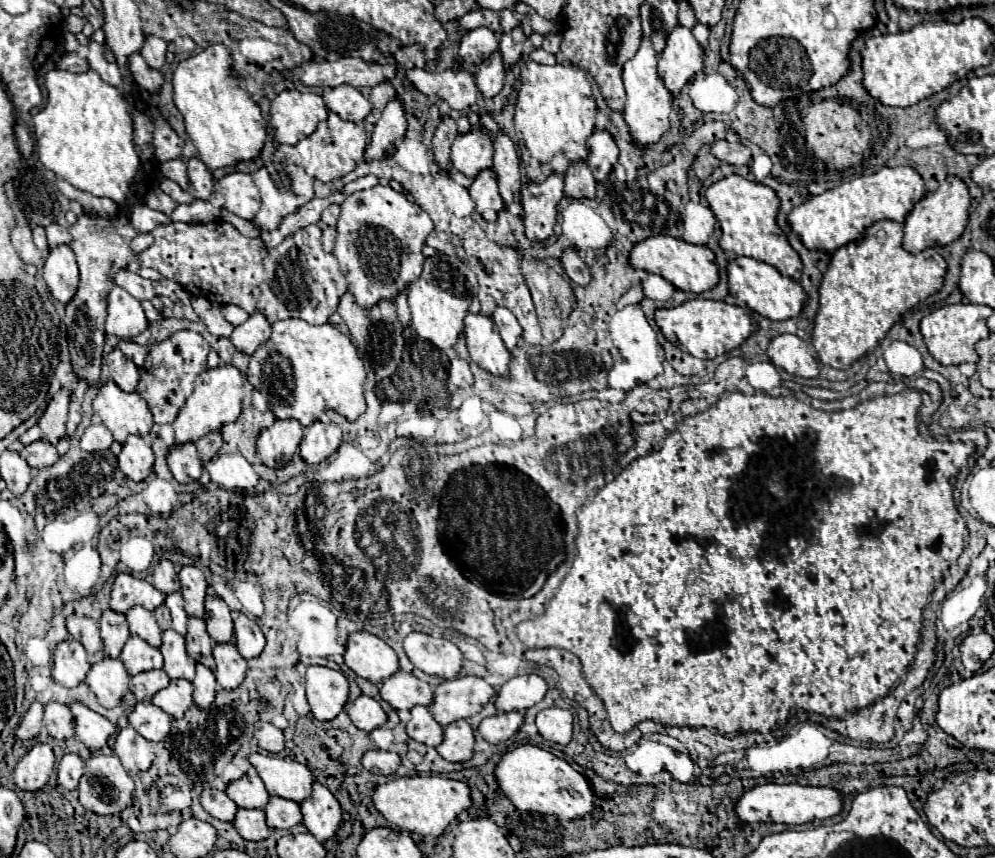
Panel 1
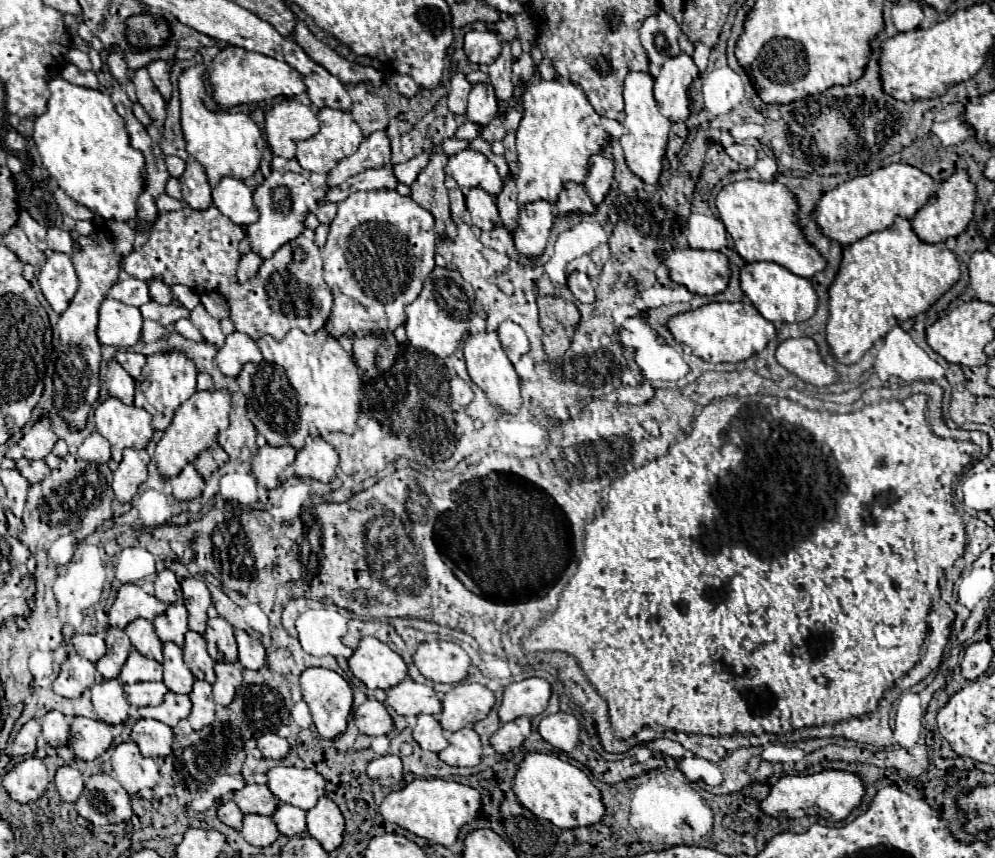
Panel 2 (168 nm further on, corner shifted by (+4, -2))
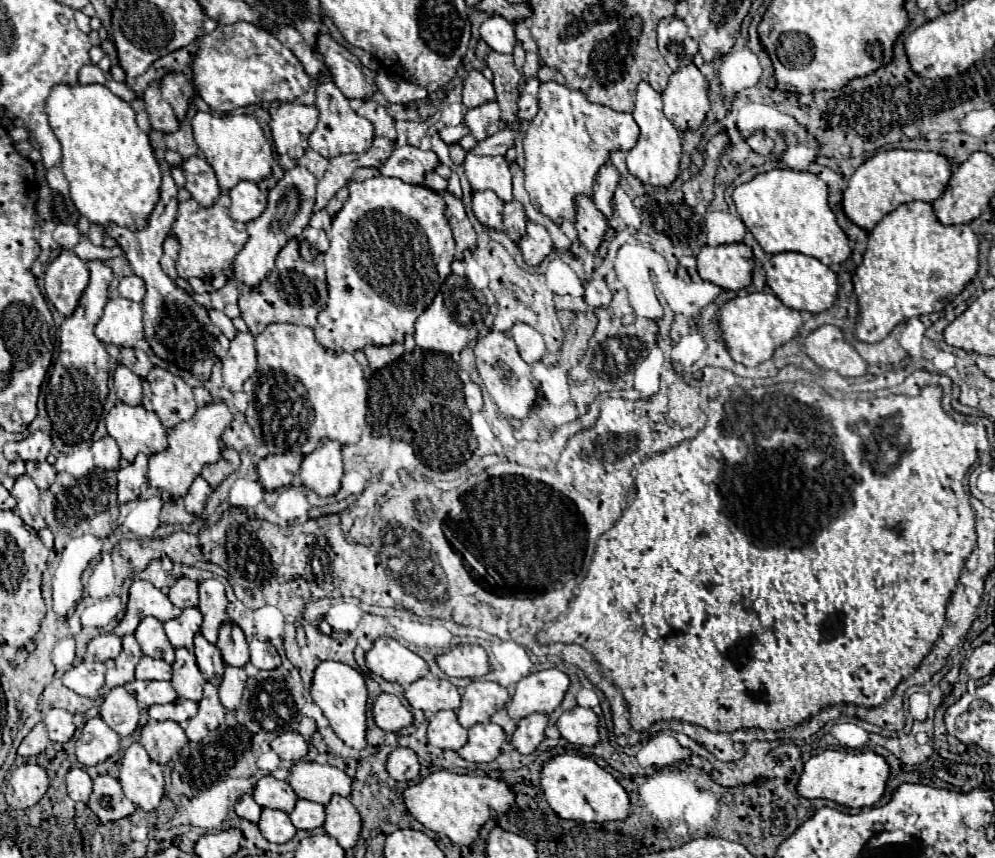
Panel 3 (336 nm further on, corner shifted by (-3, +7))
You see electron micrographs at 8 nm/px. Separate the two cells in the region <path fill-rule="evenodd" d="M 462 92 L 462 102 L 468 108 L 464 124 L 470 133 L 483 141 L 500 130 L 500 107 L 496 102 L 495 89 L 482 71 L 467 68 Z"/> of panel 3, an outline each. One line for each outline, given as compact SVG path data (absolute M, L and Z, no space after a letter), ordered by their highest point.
M467 68L462 92L462 102L468 109L496 101L492 81L487 80L480 70Z
M485 102L485 104L476 108L467 109L466 112L464 124L467 124L470 133L477 140L483 141L500 130L500 107L498 102Z

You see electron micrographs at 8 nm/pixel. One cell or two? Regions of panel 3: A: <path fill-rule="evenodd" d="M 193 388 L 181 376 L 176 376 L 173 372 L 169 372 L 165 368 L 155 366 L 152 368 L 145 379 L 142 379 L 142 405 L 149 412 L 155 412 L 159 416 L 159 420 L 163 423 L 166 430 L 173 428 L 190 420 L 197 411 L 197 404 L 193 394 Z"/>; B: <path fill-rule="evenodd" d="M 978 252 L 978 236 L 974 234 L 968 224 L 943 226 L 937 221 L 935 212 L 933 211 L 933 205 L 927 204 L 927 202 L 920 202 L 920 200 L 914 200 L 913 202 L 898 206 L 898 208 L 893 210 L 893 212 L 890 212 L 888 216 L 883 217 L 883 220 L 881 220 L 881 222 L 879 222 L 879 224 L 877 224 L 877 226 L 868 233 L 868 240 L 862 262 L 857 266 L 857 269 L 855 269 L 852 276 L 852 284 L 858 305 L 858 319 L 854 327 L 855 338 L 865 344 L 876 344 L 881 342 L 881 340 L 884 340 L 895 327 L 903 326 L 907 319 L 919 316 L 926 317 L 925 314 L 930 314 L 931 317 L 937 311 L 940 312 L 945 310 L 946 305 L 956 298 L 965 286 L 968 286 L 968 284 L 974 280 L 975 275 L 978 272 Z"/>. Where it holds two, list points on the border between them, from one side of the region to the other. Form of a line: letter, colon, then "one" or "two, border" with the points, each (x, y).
A: one
B: one

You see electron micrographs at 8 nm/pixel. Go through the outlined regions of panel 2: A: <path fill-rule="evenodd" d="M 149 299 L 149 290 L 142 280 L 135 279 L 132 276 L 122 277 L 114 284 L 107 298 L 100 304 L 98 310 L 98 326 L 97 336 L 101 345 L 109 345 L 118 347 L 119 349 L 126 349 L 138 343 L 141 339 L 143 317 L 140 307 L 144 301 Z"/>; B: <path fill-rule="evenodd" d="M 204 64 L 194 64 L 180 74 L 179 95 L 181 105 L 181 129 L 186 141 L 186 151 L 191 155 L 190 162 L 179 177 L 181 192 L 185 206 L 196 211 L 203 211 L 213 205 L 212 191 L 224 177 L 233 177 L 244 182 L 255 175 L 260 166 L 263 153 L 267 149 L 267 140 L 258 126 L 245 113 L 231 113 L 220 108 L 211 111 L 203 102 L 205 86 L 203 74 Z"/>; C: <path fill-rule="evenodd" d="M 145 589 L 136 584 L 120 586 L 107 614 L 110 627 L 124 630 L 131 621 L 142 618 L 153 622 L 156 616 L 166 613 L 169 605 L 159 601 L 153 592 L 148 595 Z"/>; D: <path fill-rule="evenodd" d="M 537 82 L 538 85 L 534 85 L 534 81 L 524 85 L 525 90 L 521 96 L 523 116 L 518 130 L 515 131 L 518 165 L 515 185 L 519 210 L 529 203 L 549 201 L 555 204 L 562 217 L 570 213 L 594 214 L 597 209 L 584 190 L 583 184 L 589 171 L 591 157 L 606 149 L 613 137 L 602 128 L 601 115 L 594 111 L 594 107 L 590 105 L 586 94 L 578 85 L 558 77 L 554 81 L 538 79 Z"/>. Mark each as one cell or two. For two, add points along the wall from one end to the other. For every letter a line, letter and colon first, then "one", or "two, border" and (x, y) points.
A: two, border (107, 298), (113, 297), (139, 308)
B: two, border (192, 159), (203, 168), (207, 183), (212, 188)
C: one
D: two, border (582, 184), (573, 181), (567, 182), (559, 193), (555, 204)

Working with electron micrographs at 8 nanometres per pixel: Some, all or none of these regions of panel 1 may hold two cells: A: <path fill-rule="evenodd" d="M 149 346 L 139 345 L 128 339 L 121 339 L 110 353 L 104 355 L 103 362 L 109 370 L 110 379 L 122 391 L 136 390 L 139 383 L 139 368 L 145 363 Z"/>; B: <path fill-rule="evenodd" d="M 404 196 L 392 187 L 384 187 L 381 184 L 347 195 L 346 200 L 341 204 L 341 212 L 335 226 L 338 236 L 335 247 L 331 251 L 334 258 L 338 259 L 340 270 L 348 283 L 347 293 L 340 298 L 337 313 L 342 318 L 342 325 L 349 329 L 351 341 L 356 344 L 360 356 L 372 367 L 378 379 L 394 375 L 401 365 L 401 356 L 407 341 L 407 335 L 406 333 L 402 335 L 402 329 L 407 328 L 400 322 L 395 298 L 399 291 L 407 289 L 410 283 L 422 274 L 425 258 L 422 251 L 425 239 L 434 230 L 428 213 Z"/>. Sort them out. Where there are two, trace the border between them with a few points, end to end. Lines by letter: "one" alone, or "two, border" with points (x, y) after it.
A: two, border (115, 348), (129, 358), (138, 368)
B: two, border (348, 289), (354, 300), (364, 308), (380, 299), (394, 300)

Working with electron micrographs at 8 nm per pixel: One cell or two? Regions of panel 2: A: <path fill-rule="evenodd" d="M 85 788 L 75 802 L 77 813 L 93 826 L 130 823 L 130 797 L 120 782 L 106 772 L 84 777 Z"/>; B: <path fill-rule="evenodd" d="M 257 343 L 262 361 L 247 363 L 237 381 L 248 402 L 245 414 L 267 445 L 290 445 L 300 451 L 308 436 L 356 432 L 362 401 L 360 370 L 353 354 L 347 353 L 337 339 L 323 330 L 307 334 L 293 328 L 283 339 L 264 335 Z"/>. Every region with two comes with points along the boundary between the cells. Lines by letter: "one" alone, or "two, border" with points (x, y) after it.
A: one
B: one

